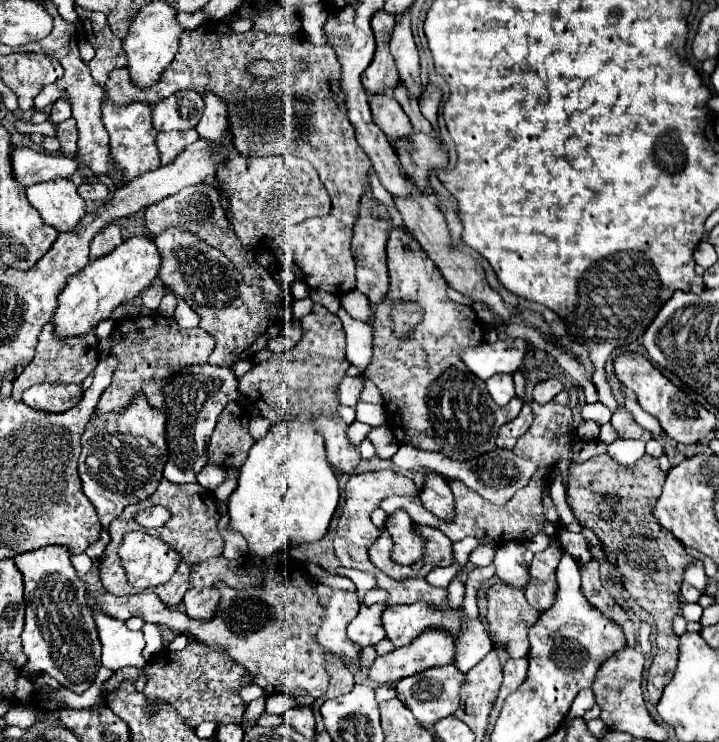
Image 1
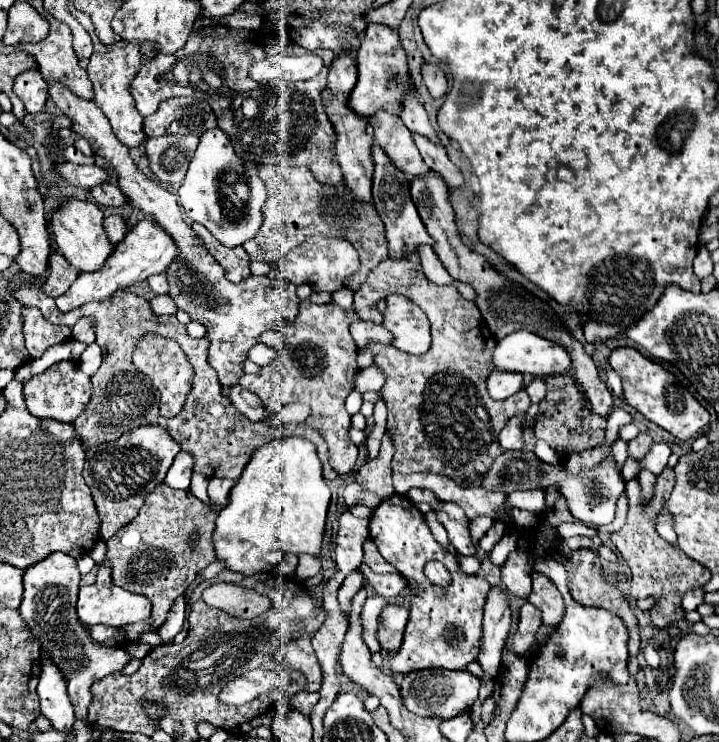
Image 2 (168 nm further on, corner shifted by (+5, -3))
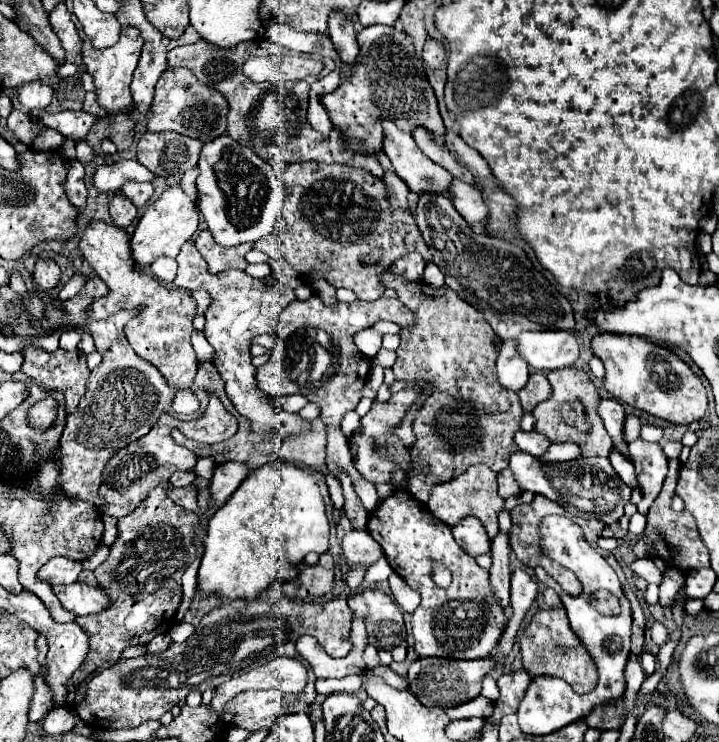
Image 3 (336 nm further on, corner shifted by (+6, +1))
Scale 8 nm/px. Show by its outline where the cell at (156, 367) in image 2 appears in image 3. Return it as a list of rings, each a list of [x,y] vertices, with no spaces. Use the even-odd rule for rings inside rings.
[[[92,220],[86,230],[84,238],[78,242],[78,250],[82,254],[82,260],[86,260],[96,274],[106,282],[110,288],[110,294],[90,306],[90,314],[94,318],[106,318],[108,314],[122,310],[122,308],[136,308],[142,306],[142,312],[132,318],[124,326],[124,334],[134,348],[134,352],[154,364],[162,376],[168,380],[168,386],[176,390],[172,408],[176,414],[192,414],[199,408],[199,401],[190,391],[190,386],[196,376],[196,354],[190,344],[192,334],[192,318],[196,314],[194,300],[188,296],[186,290],[168,290],[164,288],[156,278],[140,272],[130,258],[130,246],[128,246],[128,234],[126,230],[106,224],[104,220]]]

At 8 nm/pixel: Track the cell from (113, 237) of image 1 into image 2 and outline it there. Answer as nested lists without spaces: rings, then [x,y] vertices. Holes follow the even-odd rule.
[[[115,214],[115,216],[107,216],[105,222],[103,222],[103,226],[105,226],[105,232],[107,232],[109,240],[115,242],[115,244],[119,244],[119,242],[125,238],[125,234],[127,234],[125,218],[119,216],[119,214]]]

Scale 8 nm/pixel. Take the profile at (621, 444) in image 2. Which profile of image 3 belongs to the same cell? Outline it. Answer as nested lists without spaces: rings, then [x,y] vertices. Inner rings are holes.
[[[612,450],[610,452],[610,462],[612,462],[612,468],[616,470],[616,474],[628,484],[628,486],[638,486],[638,480],[636,480],[636,474],[634,474],[634,466],[632,466],[632,462],[622,454],[622,452],[618,452],[618,450]]]

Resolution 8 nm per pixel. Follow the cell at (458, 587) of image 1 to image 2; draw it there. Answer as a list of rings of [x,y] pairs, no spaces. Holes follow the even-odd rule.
[[[385,606],[379,616],[379,626],[377,626],[377,640],[381,648],[395,652],[401,646],[401,638],[405,632],[405,624],[409,618],[409,610],[401,606]]]

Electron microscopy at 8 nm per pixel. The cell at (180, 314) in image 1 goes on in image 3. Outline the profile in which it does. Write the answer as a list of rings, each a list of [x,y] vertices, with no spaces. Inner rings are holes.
[[[200,330],[192,332],[192,346],[194,346],[200,362],[206,362],[206,360],[214,358],[214,350],[210,350],[210,344],[204,340],[204,334]]]

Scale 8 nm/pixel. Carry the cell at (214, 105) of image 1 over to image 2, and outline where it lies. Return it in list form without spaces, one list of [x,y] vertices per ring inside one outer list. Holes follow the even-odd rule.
[[[213,128],[201,136],[179,188],[179,204],[193,222],[203,224],[223,246],[235,248],[257,236],[263,224],[263,206],[267,206],[267,186],[259,178],[257,164],[237,156],[227,134]]]

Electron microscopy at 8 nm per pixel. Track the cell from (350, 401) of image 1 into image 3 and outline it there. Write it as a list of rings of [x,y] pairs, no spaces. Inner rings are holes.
[[[380,350],[376,354],[376,358],[372,358],[372,364],[374,366],[382,366],[382,368],[390,368],[396,360],[396,354],[394,352],[388,352],[388,350]]]

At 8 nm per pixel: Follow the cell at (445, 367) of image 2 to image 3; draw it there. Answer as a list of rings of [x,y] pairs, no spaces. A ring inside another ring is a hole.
[[[386,268],[380,274],[380,282],[384,288],[394,288],[398,298],[418,314],[418,326],[414,326],[414,330],[400,332],[402,342],[396,350],[398,358],[392,366],[392,372],[396,380],[426,382],[432,388],[432,392],[428,394],[426,402],[418,410],[418,416],[412,424],[416,442],[410,446],[412,470],[406,476],[406,490],[418,502],[426,502],[424,490],[426,486],[430,486],[430,482],[434,482],[434,478],[438,482],[456,478],[468,466],[480,464],[480,462],[490,466],[494,472],[504,470],[508,466],[508,456],[518,450],[512,438],[520,430],[520,418],[524,410],[516,392],[502,390],[502,386],[498,386],[498,380],[494,374],[494,362],[500,346],[498,336],[490,328],[490,324],[482,318],[482,314],[472,304],[462,300],[458,294],[454,294],[454,290],[450,290],[448,286],[436,288],[424,282],[410,282],[402,276],[396,276],[390,268]]]

